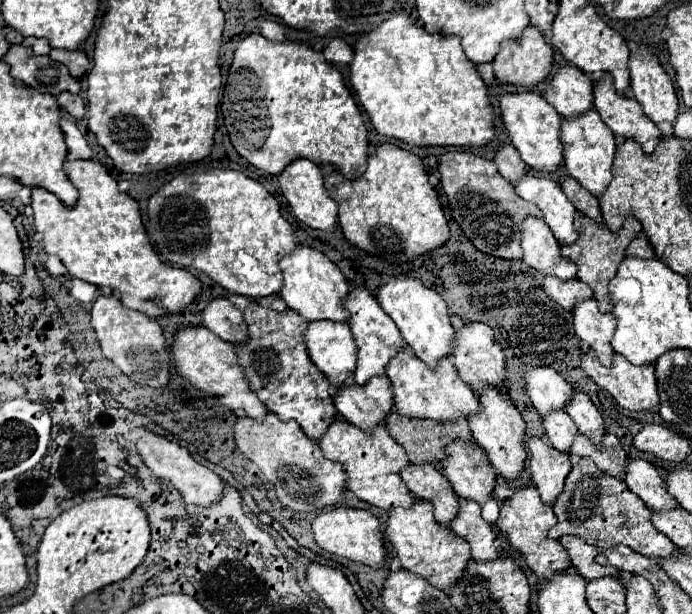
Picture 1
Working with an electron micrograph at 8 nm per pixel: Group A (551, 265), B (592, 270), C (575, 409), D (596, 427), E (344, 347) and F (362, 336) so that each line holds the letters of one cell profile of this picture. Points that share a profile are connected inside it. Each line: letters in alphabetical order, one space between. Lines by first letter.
A
B
C D
E
F

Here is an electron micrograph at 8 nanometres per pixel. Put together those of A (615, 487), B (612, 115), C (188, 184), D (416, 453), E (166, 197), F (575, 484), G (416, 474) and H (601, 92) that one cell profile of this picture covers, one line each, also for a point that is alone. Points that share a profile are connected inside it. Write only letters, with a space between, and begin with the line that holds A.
A F
B H
C E
D
G

